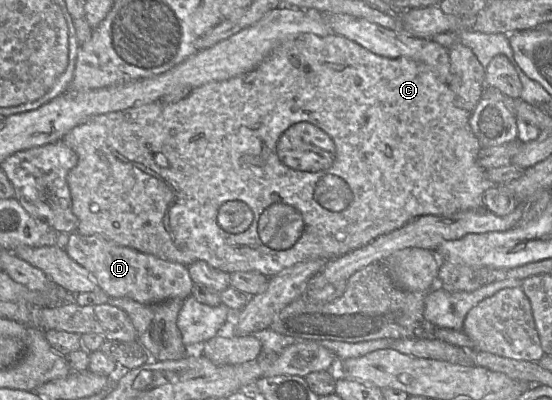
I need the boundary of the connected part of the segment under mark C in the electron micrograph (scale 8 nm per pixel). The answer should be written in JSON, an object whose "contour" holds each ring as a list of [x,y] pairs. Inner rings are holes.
{"contour":[[[300,34],[279,44],[252,71],[192,89],[179,102],[168,104],[157,101],[97,115],[68,132],[61,141],[78,156],[76,166],[67,175],[72,210],[78,219],[77,232],[87,236],[98,235],[185,266],[202,260],[229,274],[257,271],[270,278],[302,261],[316,258],[331,260],[361,248],[420,216],[446,216],[486,207],[483,194],[494,184],[487,178],[486,169],[478,164],[477,157],[482,146],[469,125],[470,115],[469,111],[456,105],[456,96],[449,85],[425,64],[405,57],[377,55],[338,34]]]}

